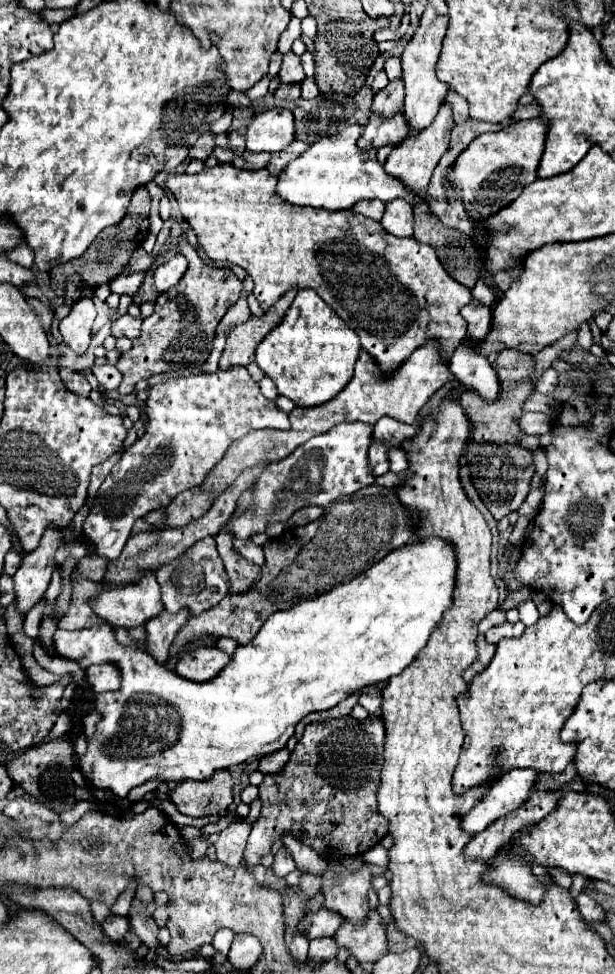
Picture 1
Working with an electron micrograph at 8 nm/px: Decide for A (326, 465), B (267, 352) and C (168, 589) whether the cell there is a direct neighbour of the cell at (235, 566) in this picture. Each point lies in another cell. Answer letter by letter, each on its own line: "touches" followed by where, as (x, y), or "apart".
A: touches (230, 530)
B: apart
C: touches (222, 564)

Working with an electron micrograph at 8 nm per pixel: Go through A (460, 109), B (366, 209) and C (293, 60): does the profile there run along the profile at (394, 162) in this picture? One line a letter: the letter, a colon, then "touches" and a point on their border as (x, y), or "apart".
A: touches (451, 111)
B: apart
C: apart

